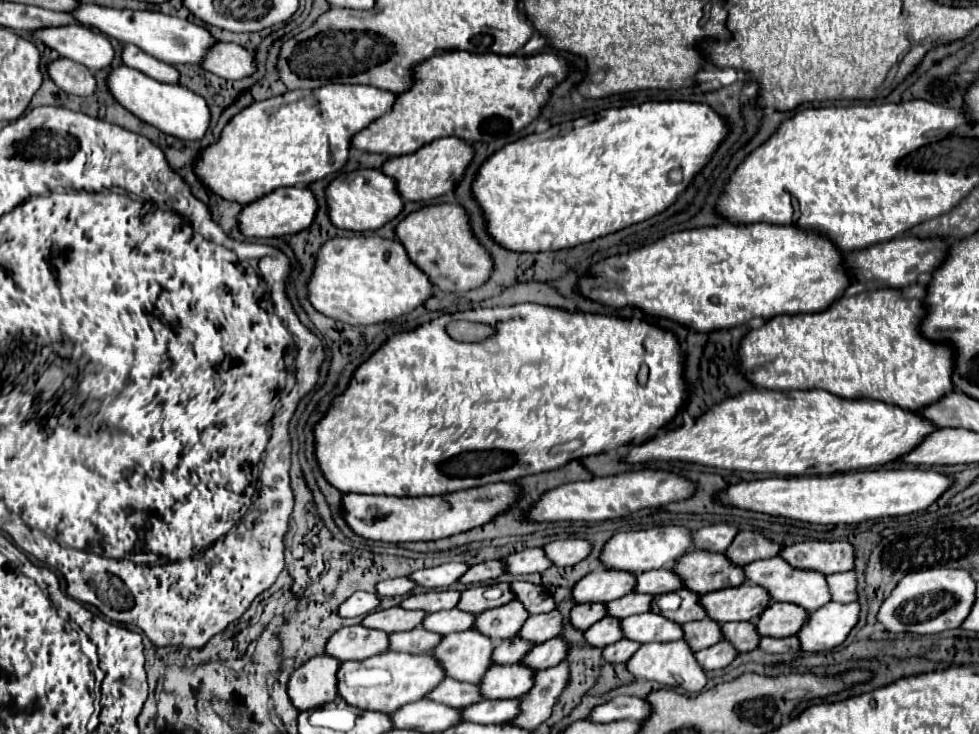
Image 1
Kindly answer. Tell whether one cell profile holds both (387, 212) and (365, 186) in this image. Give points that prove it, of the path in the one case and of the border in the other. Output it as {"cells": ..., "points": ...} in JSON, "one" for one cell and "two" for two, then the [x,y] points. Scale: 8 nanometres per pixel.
{"cells":"one","points":[[375,200]]}

